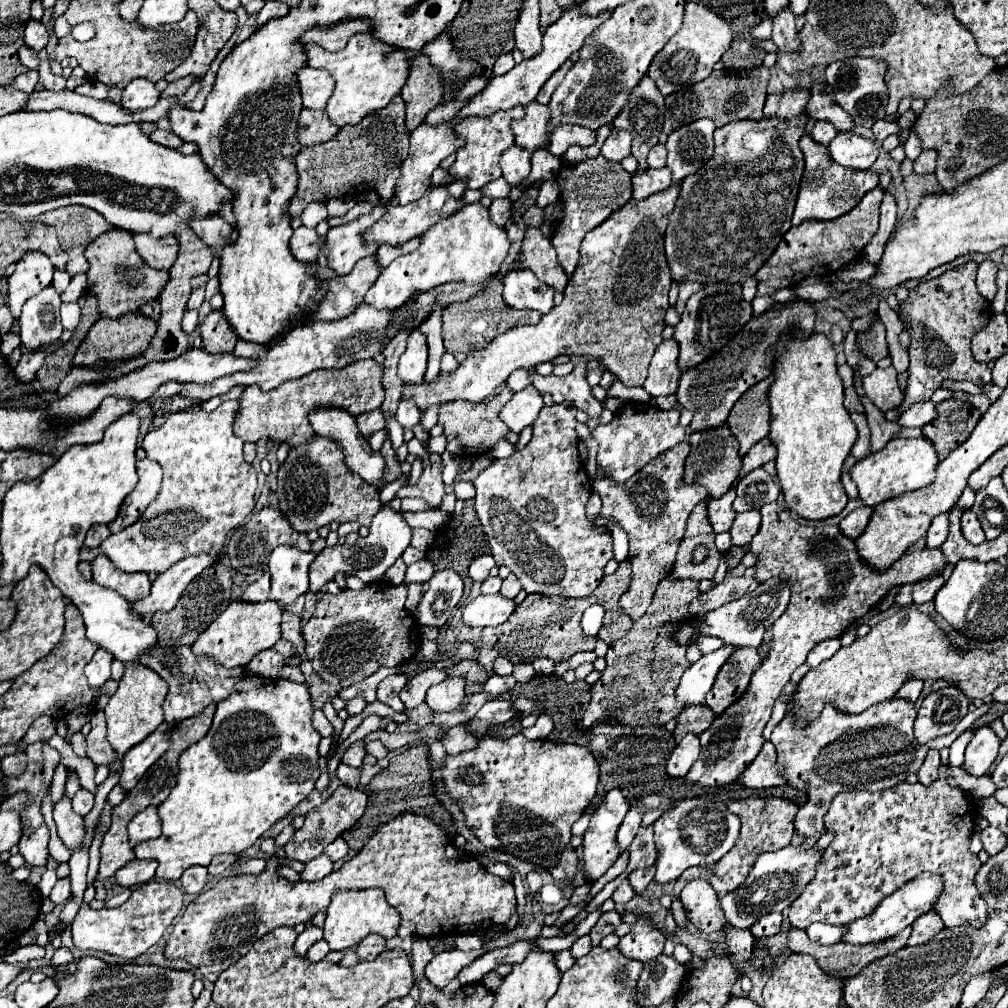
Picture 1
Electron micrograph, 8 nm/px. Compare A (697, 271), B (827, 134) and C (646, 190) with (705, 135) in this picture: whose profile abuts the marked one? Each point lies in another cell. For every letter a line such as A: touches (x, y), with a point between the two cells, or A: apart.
A: touches (706, 161)
B: apart
C: touches (671, 173)

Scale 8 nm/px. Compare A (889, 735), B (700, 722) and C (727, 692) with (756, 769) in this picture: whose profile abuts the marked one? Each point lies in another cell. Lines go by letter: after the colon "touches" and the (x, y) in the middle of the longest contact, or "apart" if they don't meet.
A: touches (777, 762)
B: apart
C: apart

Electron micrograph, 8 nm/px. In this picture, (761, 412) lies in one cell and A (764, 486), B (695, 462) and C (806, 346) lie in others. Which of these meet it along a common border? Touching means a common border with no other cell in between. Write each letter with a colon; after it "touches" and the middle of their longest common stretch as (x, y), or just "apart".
A: apart
B: touches (736, 438)
C: touches (769, 404)

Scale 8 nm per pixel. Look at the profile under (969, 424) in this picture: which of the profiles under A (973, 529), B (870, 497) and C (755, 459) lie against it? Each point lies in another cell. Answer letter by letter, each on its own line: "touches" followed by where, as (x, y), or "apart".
A: apart
B: touches (933, 447)
C: apart

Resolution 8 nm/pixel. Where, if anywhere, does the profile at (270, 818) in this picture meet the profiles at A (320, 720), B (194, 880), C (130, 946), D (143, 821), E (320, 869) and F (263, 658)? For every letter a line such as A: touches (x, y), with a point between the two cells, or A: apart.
A: touches (313, 726)
B: touches (190, 867)
C: touches (170, 881)
D: touches (160, 829)
E: apart
F: touches (262, 676)

